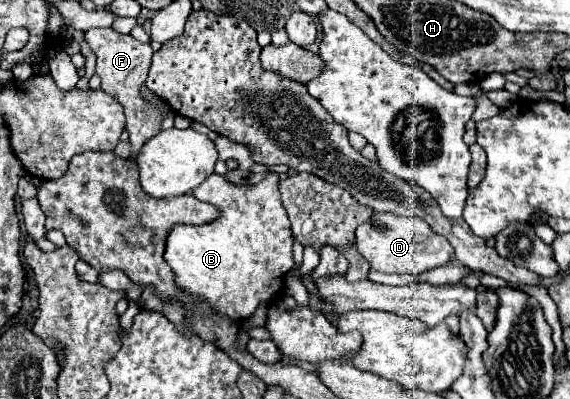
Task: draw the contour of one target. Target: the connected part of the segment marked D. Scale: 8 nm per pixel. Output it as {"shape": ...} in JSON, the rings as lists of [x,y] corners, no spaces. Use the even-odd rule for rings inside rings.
{"shape":[[[375,212],[367,222],[357,228],[357,250],[377,272],[387,274],[421,274],[453,260],[453,248],[443,238],[437,236],[429,224],[421,218],[401,218],[389,212]]]}

